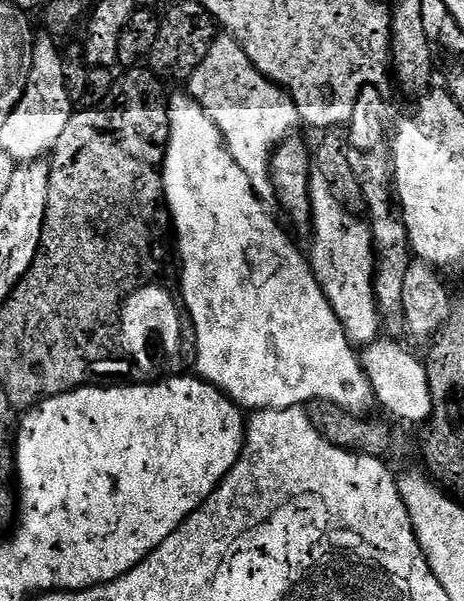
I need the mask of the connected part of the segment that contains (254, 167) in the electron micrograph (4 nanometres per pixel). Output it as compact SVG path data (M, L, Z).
M230 35L216 36L211 50L190 79L189 93L213 123L217 123L237 167L249 175L260 198L274 198L271 158L276 149L294 134L291 132L295 125L300 124L299 112L290 97L253 67L243 48Z

